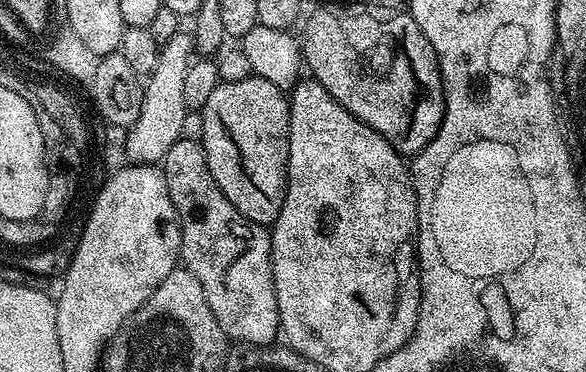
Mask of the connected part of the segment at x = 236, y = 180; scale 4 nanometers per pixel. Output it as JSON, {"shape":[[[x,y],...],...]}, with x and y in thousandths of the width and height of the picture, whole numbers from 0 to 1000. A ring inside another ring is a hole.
{"shape":[[[437,202],[416,210],[416,220],[375,220],[343,290],[341,312],[341,374],[355,425],[355,457],[377,516],[430,597],[466,605],[488,530],[488,438],[495,401],[495,274],[490,250]],[[454,430],[471,430],[461,435],[471,441],[471,511],[464,511],[464,495],[454,495],[468,484],[464,468],[454,468],[454,457],[461,457]],[[437,452],[444,452],[444,468],[433,468]],[[433,500],[447,516],[444,527],[433,527]]]}

